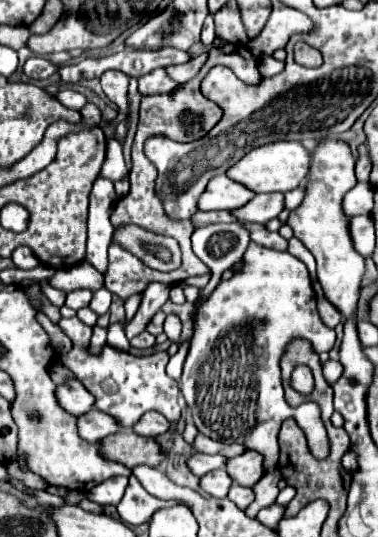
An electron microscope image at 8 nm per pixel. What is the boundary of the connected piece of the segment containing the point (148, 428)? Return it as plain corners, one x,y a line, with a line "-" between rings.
148,411
134,425
134,431
142,437
156,437
160,433
166,433
168,427
170,427
170,423
164,419
164,415
158,415
156,411

